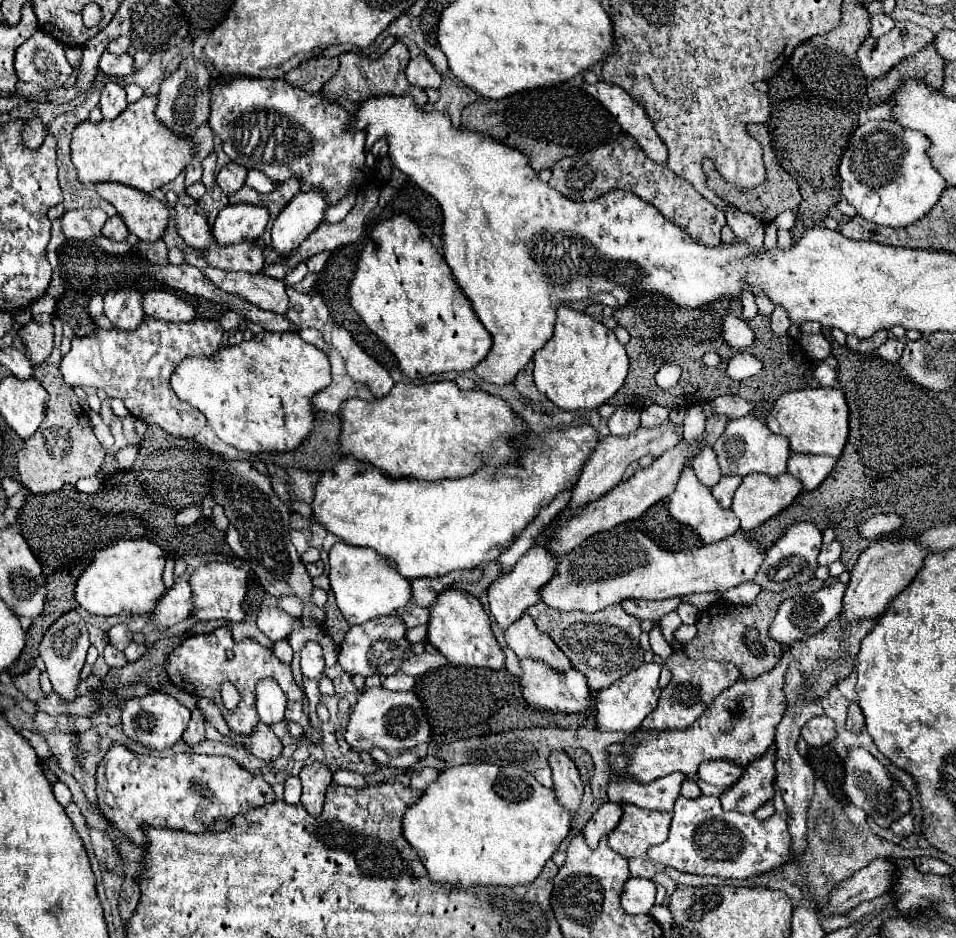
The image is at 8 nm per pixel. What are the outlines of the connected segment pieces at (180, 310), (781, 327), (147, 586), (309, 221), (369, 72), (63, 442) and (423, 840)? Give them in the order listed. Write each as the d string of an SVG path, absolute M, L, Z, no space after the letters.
M163 290L143 292L143 312L145 312L145 318L155 318L163 322L187 322L187 320L193 320L195 316L195 310L191 308L191 304Z
M775 306L773 314L771 314L771 328L777 336L783 336L791 326L791 320L787 316L787 310L783 310L783 306Z
M117 540L95 552L93 562L83 570L75 584L75 600L91 614L147 614L159 600L165 586L161 582L165 558L157 544L145 540Z
M319 190L295 194L273 222L273 250L283 258L289 256L291 250L297 250L299 244L323 222L325 208L327 204Z
M395 42L379 60L369 60L369 58L353 54L353 52L341 54L339 70L329 82L325 82L325 86L321 88L321 94L327 102L349 100L351 104L361 104L365 100L369 100L371 96L413 96L417 108L425 108L429 102L425 90L413 88L405 78L407 64L409 64L409 50L401 42Z
M53 318L53 328L55 328L55 346L53 346L51 356L45 362L33 366L33 378L39 380L41 386L49 392L47 416L43 424L37 428L37 432L29 440L25 440L25 446L17 452L17 460L19 460L17 468L21 474L21 482L33 494L57 492L65 484L75 484L81 478L97 476L105 458L105 448L95 438L85 410L79 406L73 388L65 384L59 372L61 322L57 318Z
M481 762L481 764L463 764L463 766L455 766L455 768L449 768L445 772L439 774L437 780L433 780L421 794L421 798L411 804L405 814L403 814L403 822L401 822L401 830L403 830L403 838L417 850L419 854L419 860L423 862L423 866L427 868L429 872L429 878L439 884L439 886L451 886L451 888L457 888L457 890L465 890L469 886L521 886L521 884L531 884L541 868L545 866L545 862L557 852L559 844L565 840L565 836L569 834L569 828L571 828L571 814L565 812L565 808L561 808L553 796L553 792L545 786L541 786L533 774L527 774L527 772L521 772L517 768L499 768L495 764L487 764L487 762Z

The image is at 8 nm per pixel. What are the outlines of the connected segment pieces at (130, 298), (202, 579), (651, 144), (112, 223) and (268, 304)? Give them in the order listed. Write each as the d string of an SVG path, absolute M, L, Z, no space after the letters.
M135 290L109 292L105 296L105 316L117 330L135 330L143 320L141 294Z
M207 562L201 564L199 568L193 570L191 578L189 578L189 586L193 590L191 596L191 620L201 622L201 620L233 620L233 622L241 622L245 612L241 610L241 602L245 598L247 592L247 572L243 568L237 568L233 564L221 564L221 562Z
M583 82L581 88L585 88L585 92L597 98L613 114L613 118L619 122L619 126L627 134L637 138L637 142L641 144L641 148L651 160L655 160L657 164L667 162L665 144L657 136L651 118L627 92L623 92L623 88L615 84L607 84L607 82L597 82L597 84Z
M119 214L107 218L107 222L105 222L105 226L103 226L103 236L111 238L111 240L115 240L115 242L123 242L123 240L129 236L129 230L127 230L127 226L125 226L125 222L121 220Z
M207 268L205 276L217 288L229 294L237 294L263 310L273 310L277 314L287 312L287 294L285 294L285 284L281 280L273 280L263 274L223 272L217 268Z

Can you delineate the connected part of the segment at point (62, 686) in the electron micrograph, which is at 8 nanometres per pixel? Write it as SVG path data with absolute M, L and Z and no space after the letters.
M71 610L67 614L63 614L61 618L55 620L55 624L51 624L51 628L45 632L41 644L39 644L39 656L43 658L45 666L47 666L47 674L49 680L53 684L53 690L65 700L71 702L75 698L75 688L79 682L79 672L85 664L85 656L89 650L91 642L89 642L89 632L85 626L85 620L81 618L81 614L77 610Z

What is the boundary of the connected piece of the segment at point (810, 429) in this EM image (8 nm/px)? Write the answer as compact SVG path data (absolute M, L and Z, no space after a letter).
M841 388L791 390L791 392L781 394L773 402L773 408L765 418L765 424L771 432L789 438L791 452L823 454L823 456L837 458L849 434L849 408L847 408Z

